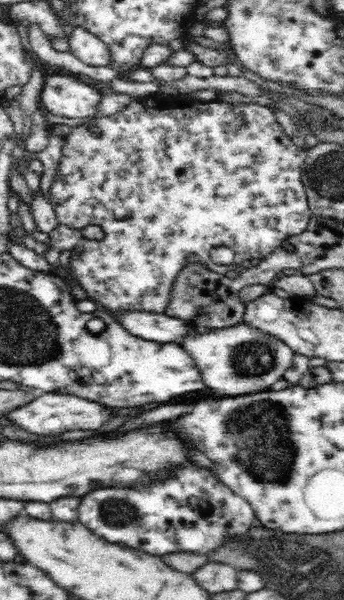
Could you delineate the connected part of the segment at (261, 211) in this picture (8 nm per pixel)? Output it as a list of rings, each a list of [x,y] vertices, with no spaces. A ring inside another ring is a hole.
[[[157,92],[153,96],[139,98],[131,102],[127,108],[109,117],[94,117],[91,126],[81,125],[75,127],[66,136],[62,150],[62,157],[54,182],[50,188],[53,208],[59,223],[75,230],[82,230],[87,226],[99,226],[105,233],[101,240],[86,237],[78,242],[78,246],[70,250],[69,265],[74,272],[74,278],[86,291],[87,298],[93,300],[98,306],[109,309],[113,314],[123,314],[131,311],[164,313],[171,300],[171,291],[176,276],[183,272],[188,264],[199,263],[205,268],[226,275],[227,272],[241,266],[244,260],[253,258],[265,259],[287,236],[303,232],[309,225],[311,211],[307,202],[307,195],[302,183],[302,164],[305,162],[306,151],[299,149],[289,139],[281,125],[277,122],[275,113],[270,106],[261,106],[255,103],[229,103],[222,100],[213,102],[199,102],[188,100],[187,96],[175,92]],[[97,127],[98,133],[92,128]],[[215,246],[229,246],[235,251],[235,262],[230,265],[217,265],[211,261],[209,250]]]

